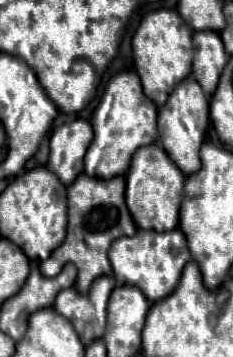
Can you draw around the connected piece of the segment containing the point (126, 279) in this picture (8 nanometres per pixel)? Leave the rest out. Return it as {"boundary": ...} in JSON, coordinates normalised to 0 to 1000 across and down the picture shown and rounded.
{"boundary":[[[592,641],[567,664],[515,664],[472,686],[464,725],[481,737],[481,759],[498,776],[498,798],[567,798],[592,804],[644,849],[721,832],[781,770],[781,754],[798,731],[815,731],[815,703],[798,686],[798,664],[773,641],[721,647],[721,653],[670,653],[670,647],[618,647]]]}

